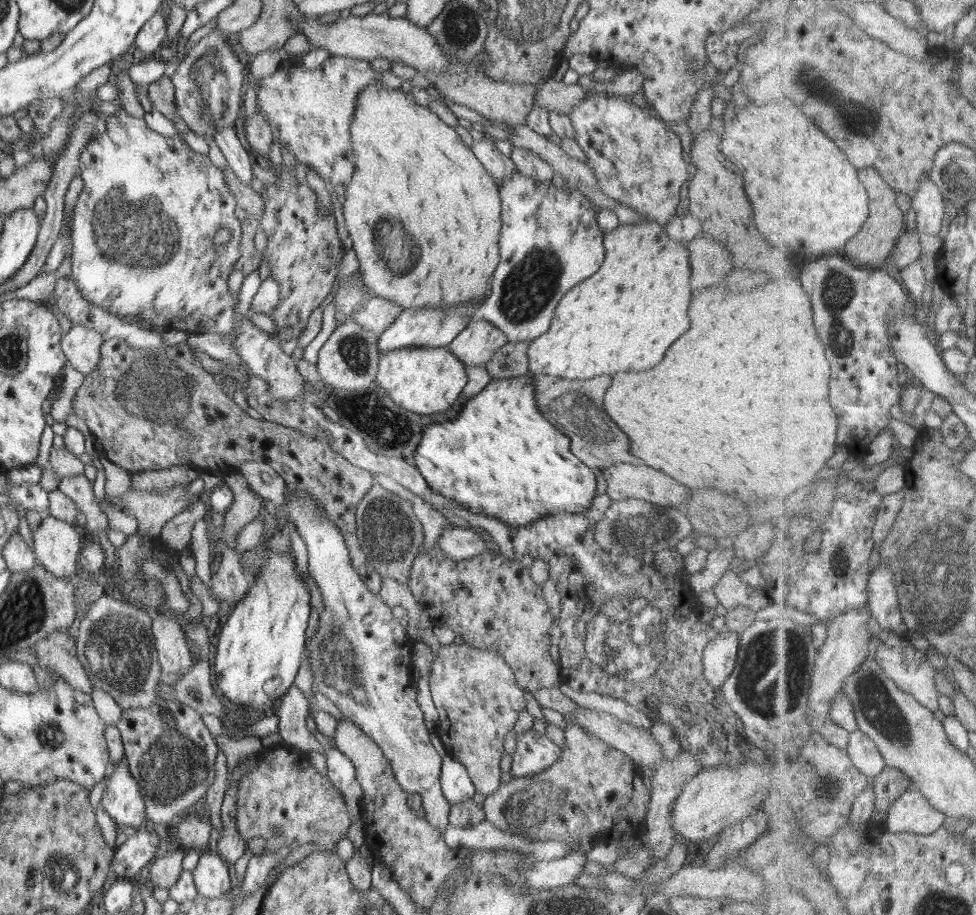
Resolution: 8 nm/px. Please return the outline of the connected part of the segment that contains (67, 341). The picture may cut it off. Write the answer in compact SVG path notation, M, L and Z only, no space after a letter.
M73 324L61 338L61 349L78 372L89 375L97 367L103 342L104 338L97 330Z

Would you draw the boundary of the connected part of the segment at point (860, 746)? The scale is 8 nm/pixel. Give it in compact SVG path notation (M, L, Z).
M864 730L853 731L850 746L847 748L854 762L871 778L883 774L889 762L879 744Z

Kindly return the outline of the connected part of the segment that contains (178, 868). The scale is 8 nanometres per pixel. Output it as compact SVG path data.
M182 848L169 851L168 854L159 855L150 863L144 875L151 886L170 888L178 882L182 869L184 851Z

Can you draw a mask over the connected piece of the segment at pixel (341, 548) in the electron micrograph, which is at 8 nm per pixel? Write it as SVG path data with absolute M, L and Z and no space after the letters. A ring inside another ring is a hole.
M285 489L284 503L271 507L279 513L280 520L290 520L308 551L308 572L315 580L323 598L324 612L320 613L318 626L322 630L308 642L308 658L314 678L314 690L328 697L341 711L343 717L360 727L383 750L394 770L394 778L406 794L418 793L422 797L425 819L441 836L448 826L451 803L443 795L440 784L440 770L443 759L438 755L424 723L424 713L418 705L418 691L412 683L413 644L406 630L393 617L392 609L381 599L380 594L372 594L361 576L352 567L352 560L340 529L322 513L318 503L300 489Z

